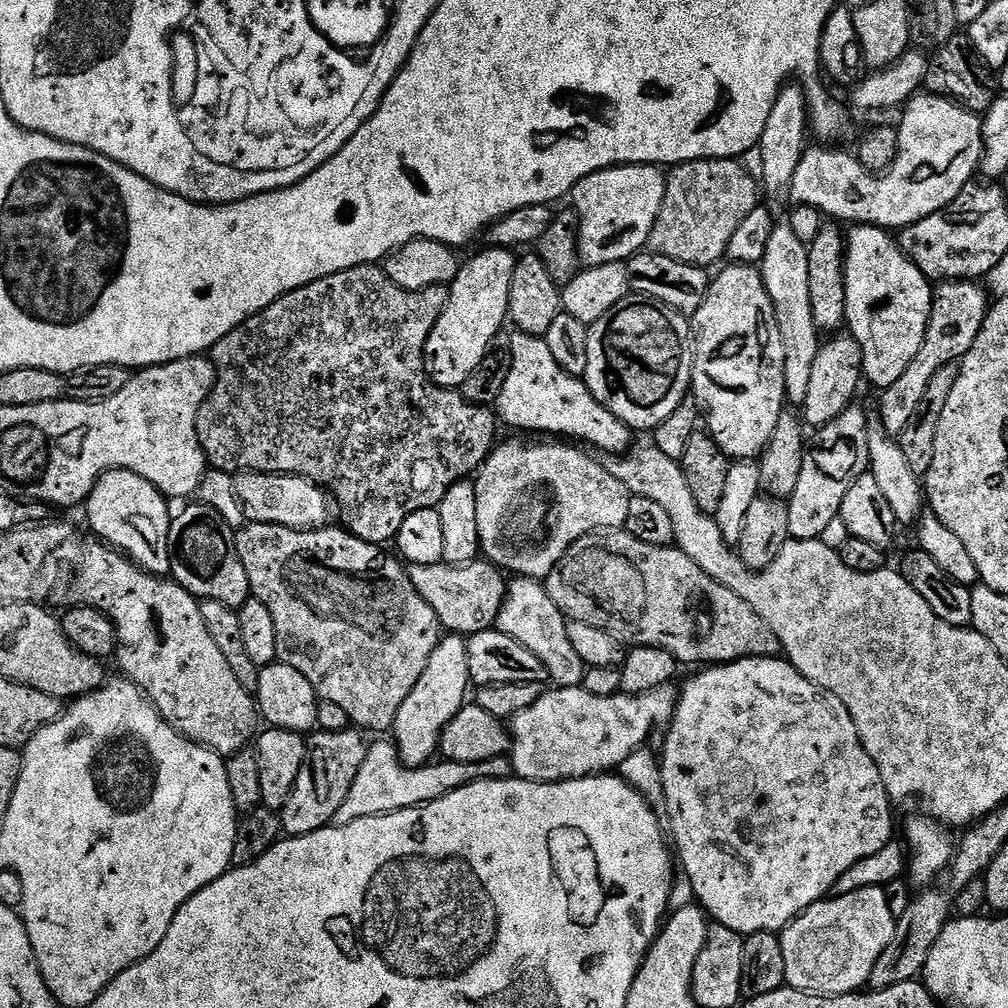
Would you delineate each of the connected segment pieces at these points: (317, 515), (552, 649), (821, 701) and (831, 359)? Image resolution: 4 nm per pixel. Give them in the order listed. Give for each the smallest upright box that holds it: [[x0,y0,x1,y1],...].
[[235,472,329,530],[494,578,586,688],[659,656,894,936],[802,334,864,430]]

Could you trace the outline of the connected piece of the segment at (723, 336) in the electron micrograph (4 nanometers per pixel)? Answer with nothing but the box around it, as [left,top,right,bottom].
[690,264,786,461]

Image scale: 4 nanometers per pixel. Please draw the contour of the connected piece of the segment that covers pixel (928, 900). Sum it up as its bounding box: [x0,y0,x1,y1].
[870,886,954,989]

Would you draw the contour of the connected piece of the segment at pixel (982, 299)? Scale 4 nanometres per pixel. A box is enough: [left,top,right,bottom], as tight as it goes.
[880,280,990,438]

